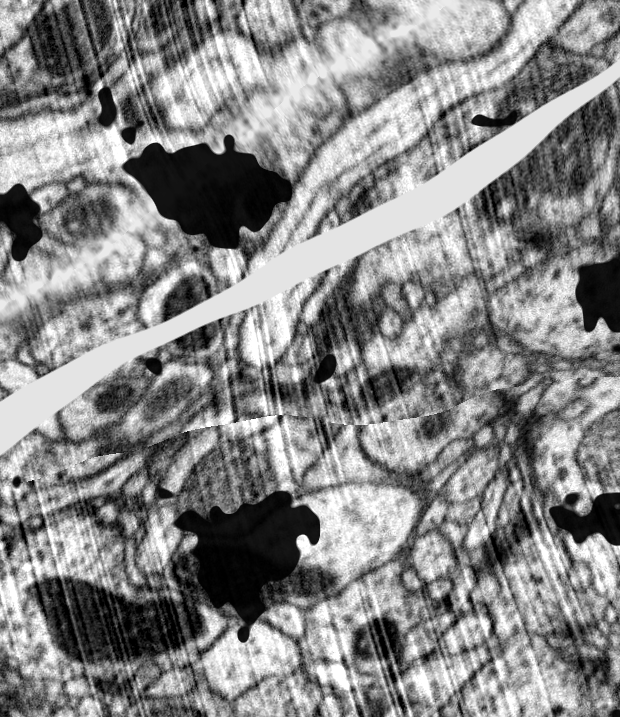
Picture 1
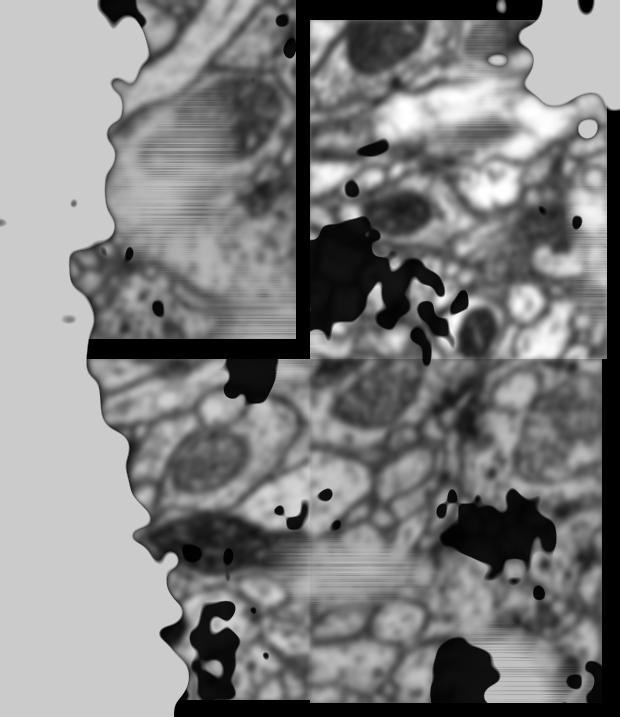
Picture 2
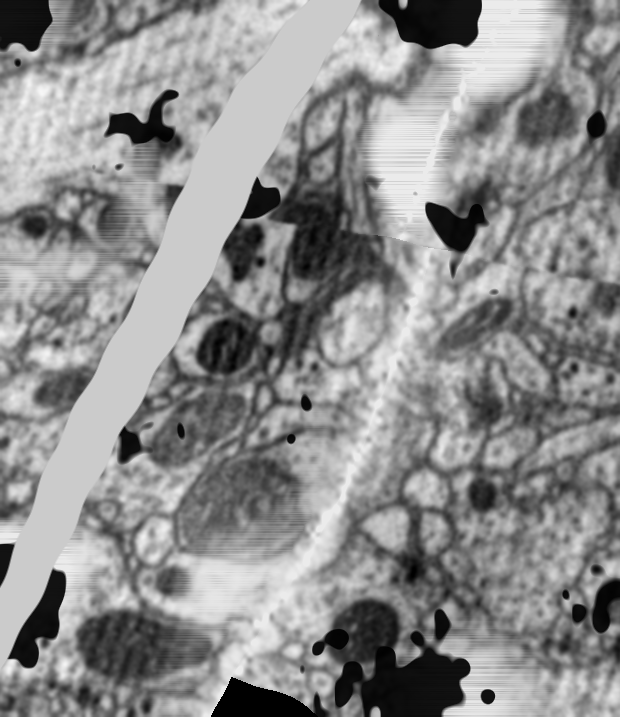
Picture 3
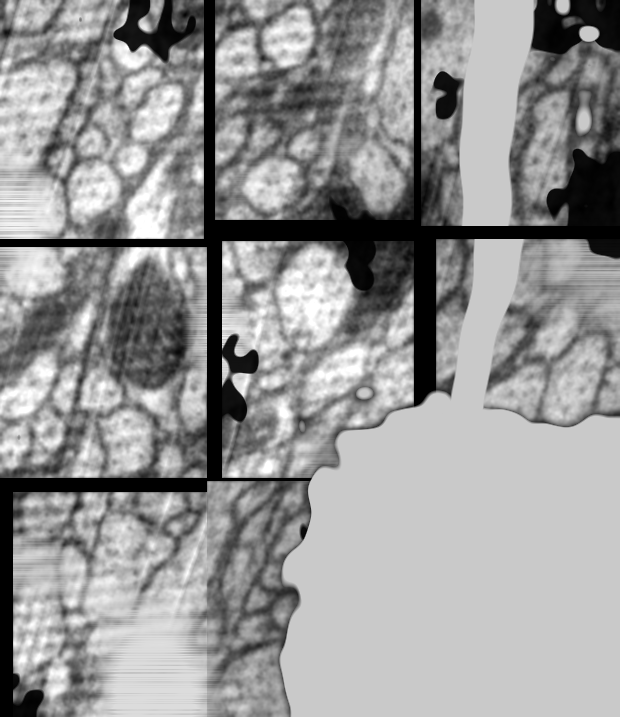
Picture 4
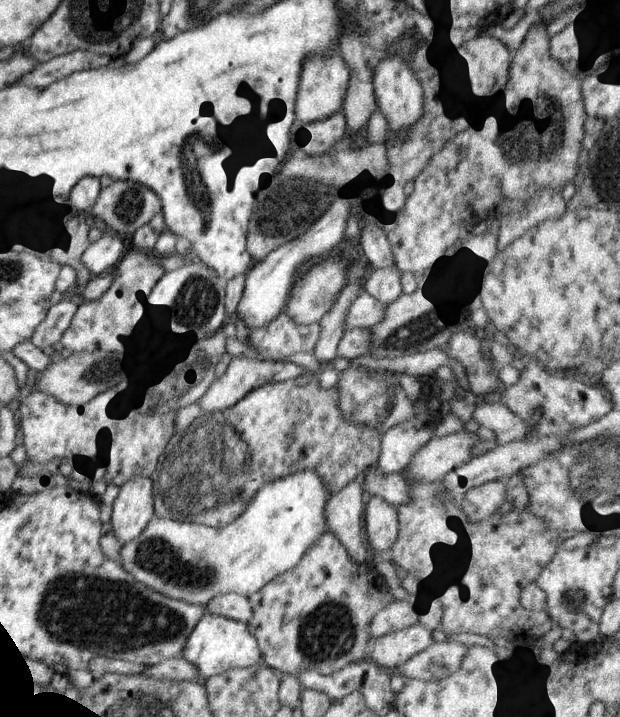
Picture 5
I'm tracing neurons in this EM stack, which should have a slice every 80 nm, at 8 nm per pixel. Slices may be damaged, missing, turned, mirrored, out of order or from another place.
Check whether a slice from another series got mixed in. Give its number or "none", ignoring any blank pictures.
4

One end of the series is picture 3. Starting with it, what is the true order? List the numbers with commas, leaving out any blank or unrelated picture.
3, 5, 1, 2

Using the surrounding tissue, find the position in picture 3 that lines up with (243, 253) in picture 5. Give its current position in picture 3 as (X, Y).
(278, 296)

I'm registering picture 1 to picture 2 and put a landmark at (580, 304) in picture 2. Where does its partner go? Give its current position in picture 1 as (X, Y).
(295, 300)

